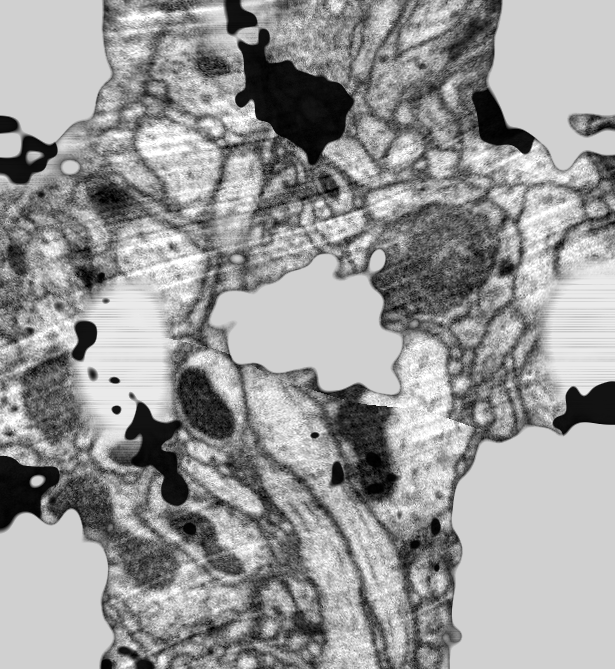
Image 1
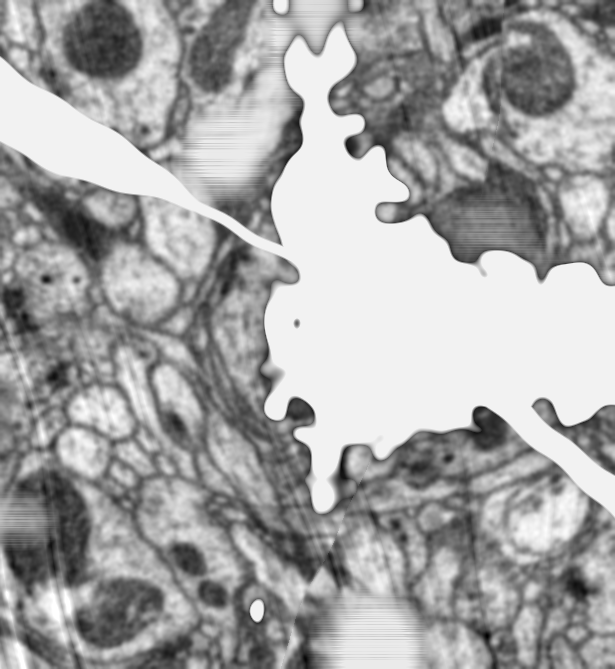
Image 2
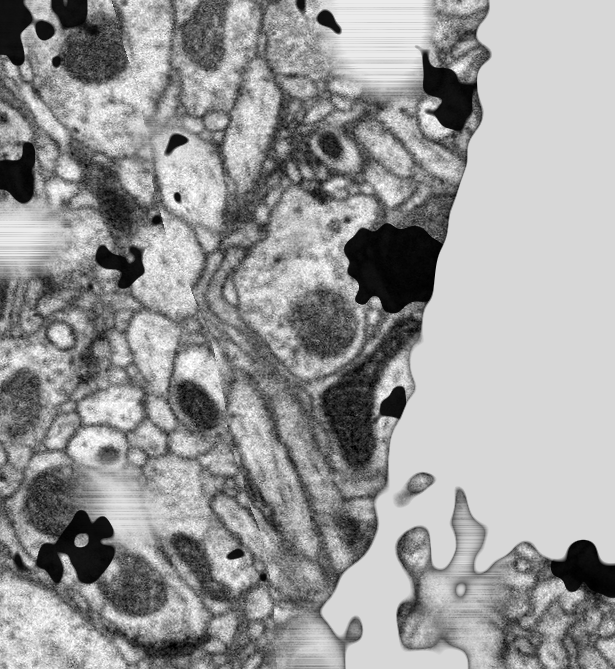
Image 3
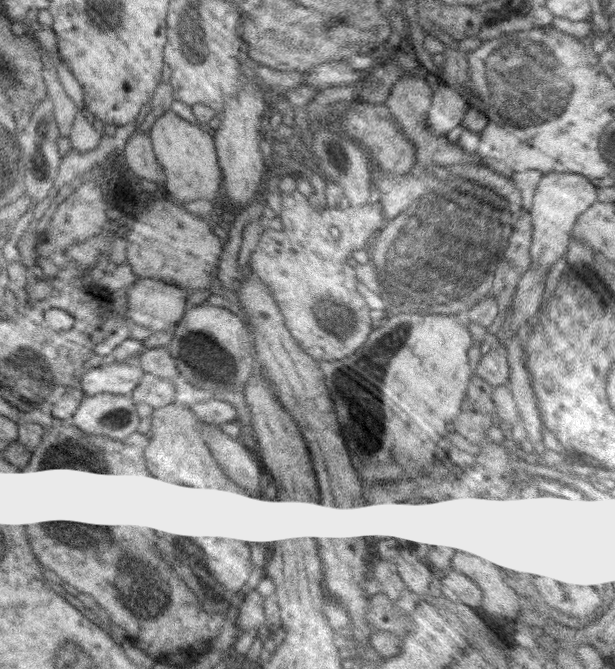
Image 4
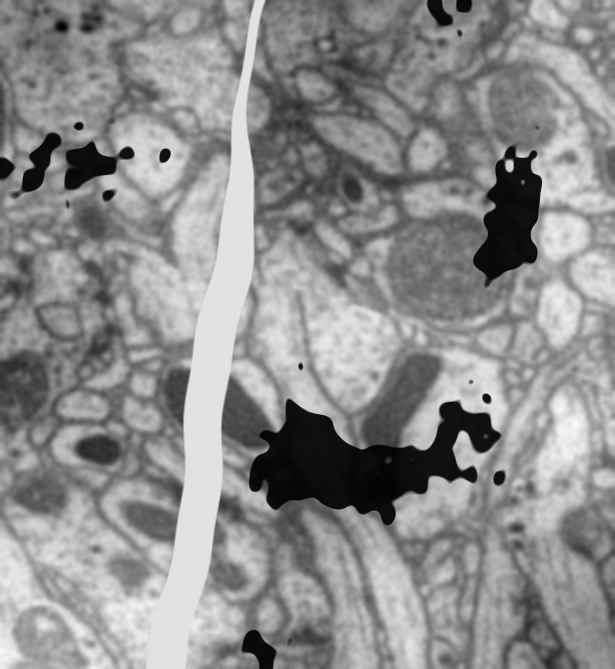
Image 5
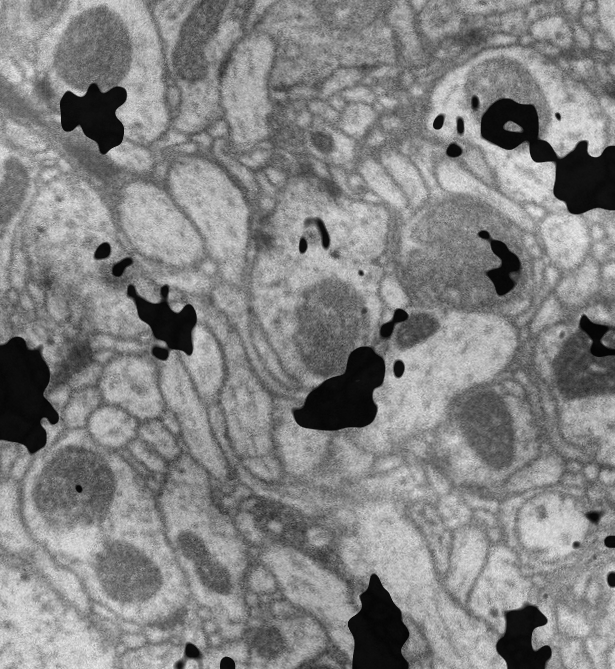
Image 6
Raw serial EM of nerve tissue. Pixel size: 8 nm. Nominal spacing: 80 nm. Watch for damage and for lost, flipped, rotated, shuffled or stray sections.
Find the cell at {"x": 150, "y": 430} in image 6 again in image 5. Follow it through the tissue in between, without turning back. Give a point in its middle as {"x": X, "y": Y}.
{"x": 147, "y": 417}

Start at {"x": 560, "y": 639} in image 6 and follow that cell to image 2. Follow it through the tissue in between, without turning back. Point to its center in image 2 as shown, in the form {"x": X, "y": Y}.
{"x": 565, "y": 663}

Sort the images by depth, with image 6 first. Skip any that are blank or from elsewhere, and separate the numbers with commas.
6, 2, 3, 4, 1, 5

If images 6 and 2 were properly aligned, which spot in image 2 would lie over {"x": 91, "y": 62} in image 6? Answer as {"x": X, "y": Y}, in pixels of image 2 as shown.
{"x": 100, "y": 49}

